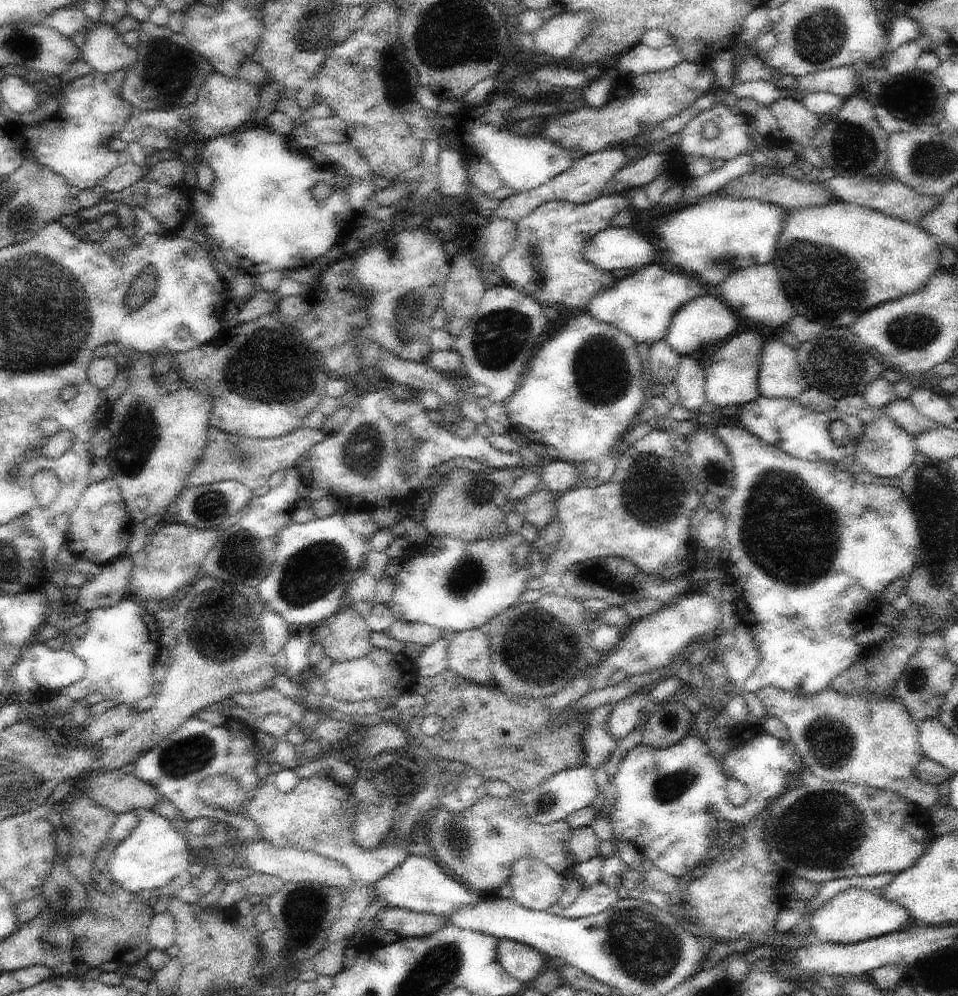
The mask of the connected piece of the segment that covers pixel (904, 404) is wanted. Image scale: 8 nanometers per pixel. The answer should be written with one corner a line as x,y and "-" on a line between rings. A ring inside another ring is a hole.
898,397
890,401
883,410
898,426
901,426
913,437
918,436
921,432
934,430
941,425
916,410
910,399

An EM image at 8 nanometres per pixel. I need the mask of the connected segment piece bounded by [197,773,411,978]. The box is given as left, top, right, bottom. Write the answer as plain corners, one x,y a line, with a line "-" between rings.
275,773
270,774
252,797
247,793
246,787
239,785
233,777
221,774
205,779
197,793
205,803
219,806
224,812
250,817
258,825
261,838
277,849
294,847
301,851
312,851
347,866
353,876
353,883
348,896
345,897
344,906
332,923
327,941
315,956
312,966
316,974
334,978
344,968
346,952
353,944
360,918
373,901
369,894
370,887
375,887
381,878
411,855
410,844
406,837
399,840
390,832
378,846
370,850
355,841
353,822
356,818
358,799
353,785
337,782
332,775
316,773
300,779
298,786
287,793
276,786
274,775

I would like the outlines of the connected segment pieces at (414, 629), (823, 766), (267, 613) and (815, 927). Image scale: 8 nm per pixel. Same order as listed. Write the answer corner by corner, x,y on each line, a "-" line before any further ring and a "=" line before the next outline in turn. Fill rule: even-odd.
396,619
396,622
386,632
392,638
406,644
412,642
412,644
420,644
420,646
425,647
444,638
443,632
438,627
418,621
408,622
400,619
=
769,686
755,694
766,708
766,714
779,718
790,733
790,741
797,748
807,768
812,774
843,783
856,783
866,785
875,789
888,789
918,805
920,809
930,810
936,804
940,794
937,785
922,782
922,779
915,773
917,766
925,758
922,748
919,727
910,716
909,710
904,704
898,703
893,695
881,695
874,693
868,695
846,696
828,686
808,698
802,693
=
265,604
260,626
265,649
276,658
281,658
289,637
289,622
269,604
=
848,888
823,903
809,916
812,937
827,943
856,944
900,930
910,920
906,908
886,900
881,890

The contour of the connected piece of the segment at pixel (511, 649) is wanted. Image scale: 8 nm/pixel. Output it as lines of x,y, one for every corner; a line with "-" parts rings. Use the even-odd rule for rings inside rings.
550,592
541,596
538,602
532,604
518,604
504,610
498,618
488,624
488,634
491,640
491,667
495,681
501,691
511,699
540,699
550,698
564,690
564,686
580,675
592,676
596,674
598,666
604,662
606,653
598,650
592,644
593,632
588,630
588,622
593,614
584,608
582,601

